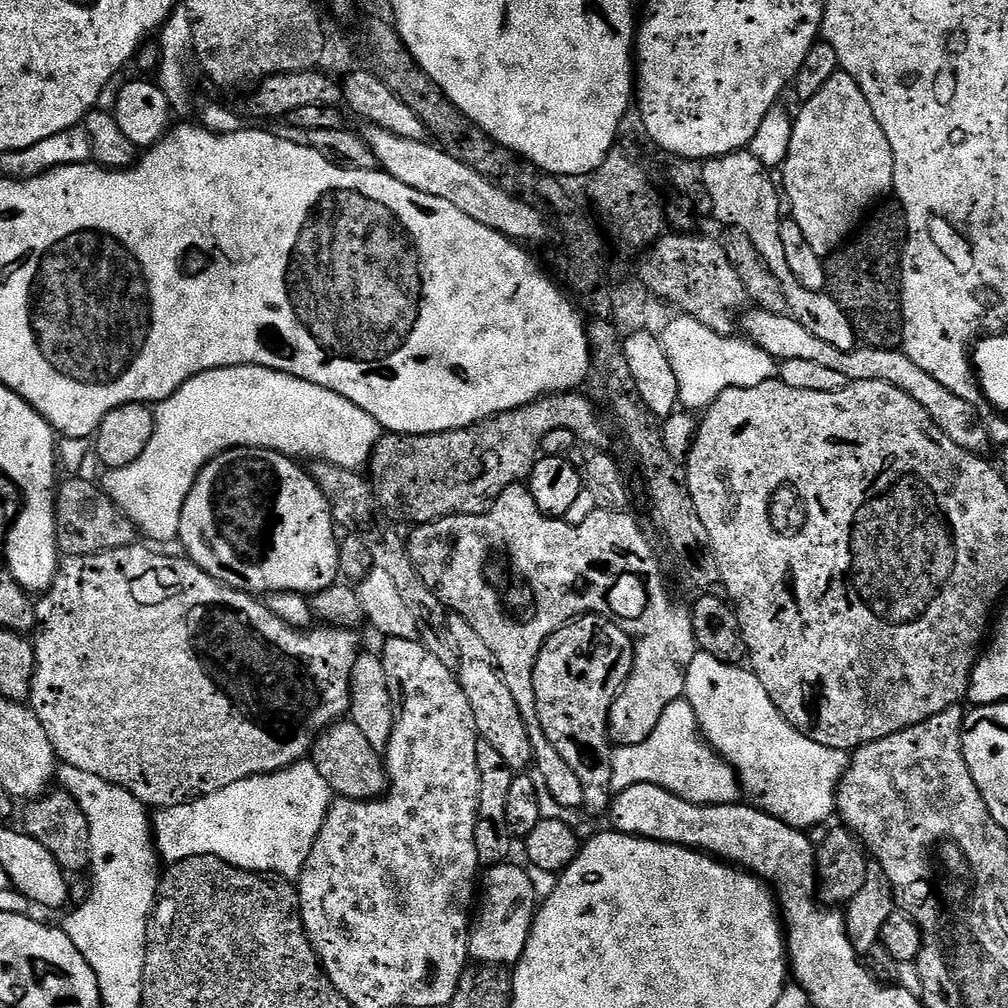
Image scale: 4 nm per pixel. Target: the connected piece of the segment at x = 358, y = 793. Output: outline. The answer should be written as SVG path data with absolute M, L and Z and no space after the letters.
M345 718L329 726L316 737L316 744L310 753L310 760L316 764L319 774L326 778L337 797L346 800L379 800L388 790L390 777L386 771L381 753Z

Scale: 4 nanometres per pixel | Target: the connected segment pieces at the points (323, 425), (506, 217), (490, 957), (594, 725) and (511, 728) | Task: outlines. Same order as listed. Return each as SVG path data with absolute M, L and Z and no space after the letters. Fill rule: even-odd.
M249 364L206 370L160 401L154 411L154 434L142 458L102 476L104 493L152 540L179 537L182 506L198 474L218 454L232 448L265 448L283 456L309 456L312 462L325 460L360 470L371 460L382 435L377 420L334 390Z
M368 124L365 129L362 132L364 143L376 156L377 165L398 178L398 182L406 182L406 186L422 190L422 194L446 198L446 202L458 206L462 214L470 214L474 222L482 222L482 226L490 226L490 230L498 230L509 240L528 242L524 240L547 238L549 221L544 215L534 210L534 206L492 184L483 171L470 170L470 166L458 162L458 158L450 158L450 154L427 139L398 138L398 134L390 134L390 130L382 130L373 124Z
M512 863L495 864L483 873L484 901L481 904L479 901L478 911L471 921L468 934L468 954L476 964L515 966L526 950L532 919L536 917L538 899L528 877L528 868L519 868Z
M582 616L565 628L559 628L542 646L534 666L534 698L536 712L540 716L539 731L544 732L548 744L557 752L559 763L570 766L582 782L583 811L600 816L612 806L612 754L614 745L610 739L608 715L612 703L624 691L624 683L632 673L636 651L632 649L633 639L607 616Z
M455 614L449 615L448 625L450 634L454 634L454 642L458 646L454 671L466 698L470 698L470 710L474 710L474 722L479 739L490 742L490 746L498 750L498 755L506 762L506 766L512 768L513 773L523 773L532 764L533 733L524 724L522 714L518 710L518 702L514 702L510 686L506 686L503 676L500 675L490 646L486 646L486 642L478 638L478 630L474 630L474 626L466 622L466 618Z

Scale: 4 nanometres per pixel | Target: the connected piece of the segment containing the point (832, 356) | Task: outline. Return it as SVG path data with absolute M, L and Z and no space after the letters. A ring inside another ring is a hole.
M755 306L749 307L743 313L742 332L747 339L762 350L766 350L766 354L770 354L777 362L788 359L818 362L819 365L844 375L848 382L881 380L890 386L898 386L898 390L910 394L910 398L914 398L914 402L918 402L918 406L922 406L922 410L930 414L934 426L938 426L938 430L942 430L942 434L946 434L950 442L958 442L958 446L962 446L968 452L983 453L983 448L990 444L985 421L980 421L981 413L976 407L966 402L966 398L958 398L958 394L946 390L946 386L942 386L938 378L930 378L930 374L926 374L926 370L922 370L922 366L917 366L902 350L858 346L854 350L843 352L829 346L827 342L822 342L822 338L817 338L815 334L810 334L810 330L806 330L806 326L802 326L802 322L798 322L793 316L784 312L767 312Z

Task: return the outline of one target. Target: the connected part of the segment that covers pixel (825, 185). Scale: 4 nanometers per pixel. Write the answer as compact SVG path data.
M843 70L799 107L800 113L796 112L793 119L789 153L782 165L782 192L790 198L790 219L798 222L814 254L827 258L857 231L871 204L893 191L894 150L890 150L882 126L874 118L866 94Z

